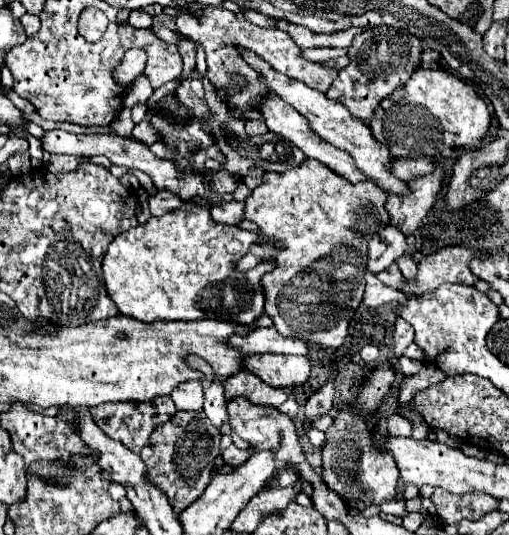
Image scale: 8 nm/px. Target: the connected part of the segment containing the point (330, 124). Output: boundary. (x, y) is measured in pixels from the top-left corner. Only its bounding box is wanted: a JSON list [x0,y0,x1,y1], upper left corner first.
[240,49,408,195]

